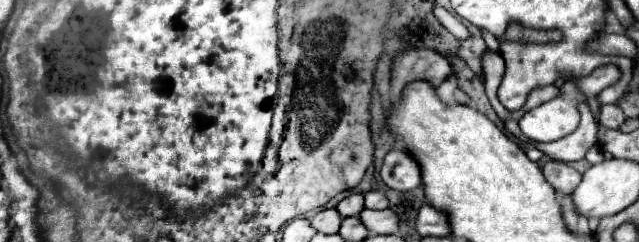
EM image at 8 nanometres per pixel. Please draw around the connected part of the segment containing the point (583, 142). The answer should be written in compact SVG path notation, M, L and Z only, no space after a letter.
M582 103L578 107L578 111L582 113L582 117L580 117L578 129L572 135L566 135L558 141L552 141L552 143L534 143L534 145L542 153L546 153L550 159L556 159L556 161L570 163L570 161L584 159L588 149L598 143L598 137L596 137L598 127L596 127L594 115L586 103Z

